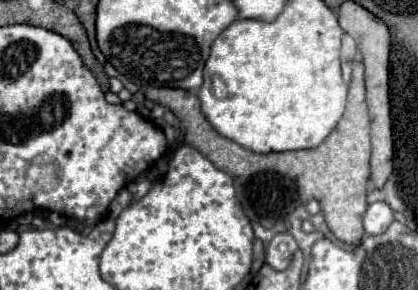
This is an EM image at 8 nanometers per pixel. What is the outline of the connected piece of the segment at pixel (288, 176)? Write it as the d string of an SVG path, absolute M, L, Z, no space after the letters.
M343 29L342 38L340 38L340 70L342 70L342 80L348 86L344 114L338 120L338 126L326 138L326 142L322 142L314 150L296 150L296 152L282 152L282 154L254 154L252 150L246 150L240 144L232 144L228 138L220 136L210 126L210 122L200 112L200 100L194 92L150 86L146 90L146 98L150 98L152 102L156 102L160 106L166 106L168 110L172 110L176 114L176 118L186 126L186 144L196 148L198 152L202 152L206 158L210 158L210 162L214 162L214 166L218 166L220 170L224 170L226 174L230 174L234 178L238 200L244 206L244 212L250 220L260 222L264 228L272 228L278 220L282 220L290 212L294 212L296 206L306 204L308 200L318 200L320 206L322 206L326 224L332 230L332 234L340 242L358 244L364 236L362 216L368 208L368 202L366 202L368 188L366 186L368 186L368 180L370 180L370 118L368 118L366 96L364 96L364 56L358 50L356 38L347 33L343 36Z

